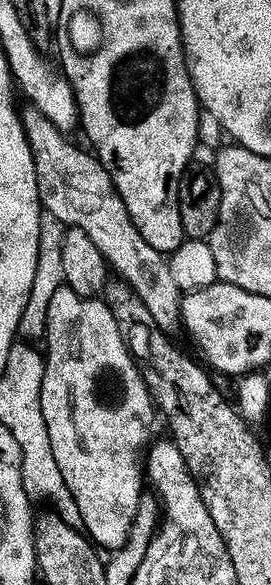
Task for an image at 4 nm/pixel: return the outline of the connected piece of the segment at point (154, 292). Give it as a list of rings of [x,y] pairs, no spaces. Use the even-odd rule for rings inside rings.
[[[26,105],[21,111],[22,126],[30,152],[33,154],[34,173],[37,174],[37,194],[42,211],[53,214],[64,227],[79,227],[89,235],[102,252],[110,269],[130,286],[149,309],[153,320],[166,332],[180,325],[183,293],[173,274],[168,259],[145,242],[129,218],[125,202],[117,194],[116,186],[97,156],[71,146],[68,137],[53,126],[49,118],[35,106]]]

